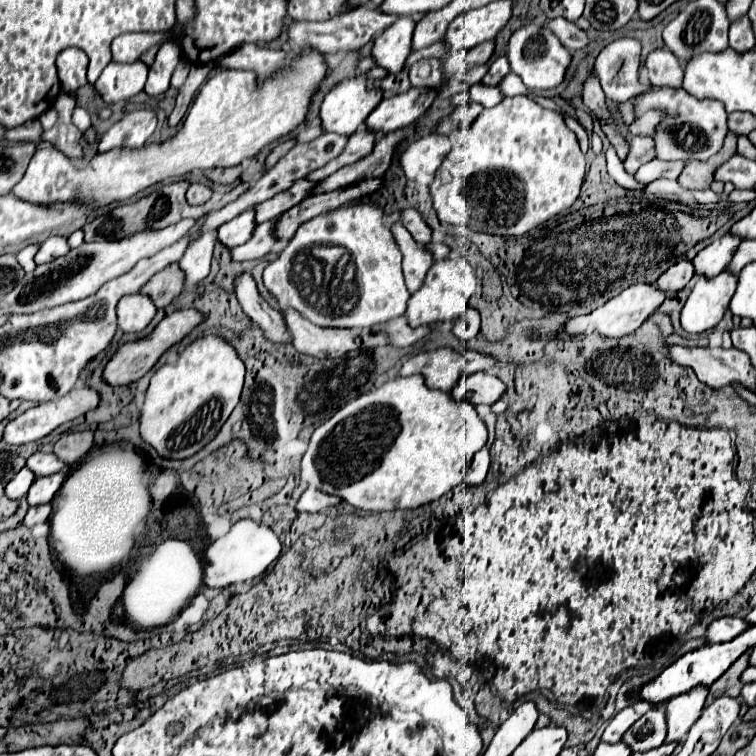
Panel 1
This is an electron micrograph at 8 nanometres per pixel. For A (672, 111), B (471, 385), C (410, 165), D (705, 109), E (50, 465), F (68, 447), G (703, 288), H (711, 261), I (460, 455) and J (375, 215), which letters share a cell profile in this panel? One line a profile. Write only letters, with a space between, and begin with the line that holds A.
A D
B
C
E
F
G
H
I
J

